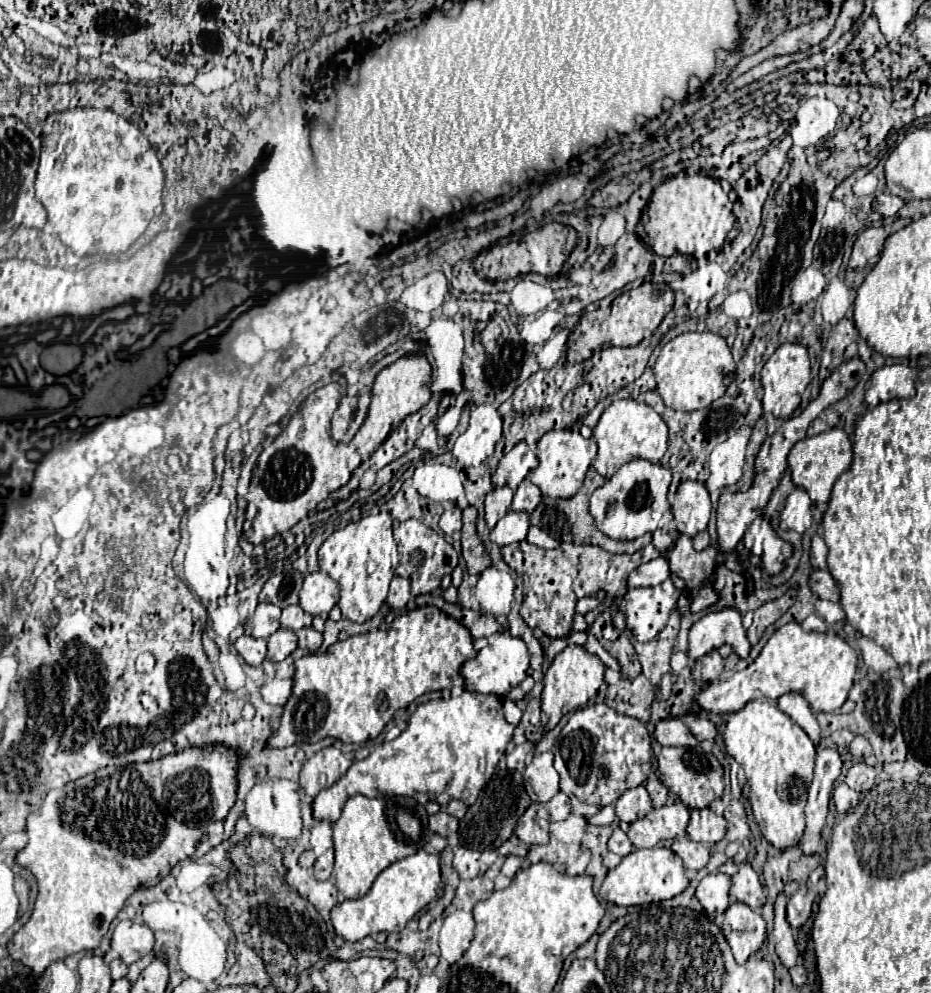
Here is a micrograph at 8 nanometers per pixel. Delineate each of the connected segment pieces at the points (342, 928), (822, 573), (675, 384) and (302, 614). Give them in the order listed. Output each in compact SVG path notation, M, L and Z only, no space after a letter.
M419 850L413 856L397 860L375 878L371 890L363 898L343 900L335 906L335 910L331 910L331 924L335 934L347 942L357 942L375 932L401 932L405 924L437 896L439 882L441 872L437 854Z
M813 570L813 572L809 574L809 588L811 588L819 598L825 598L825 600L831 600L831 602L839 602L837 584L835 584L833 576L831 576L827 570Z
M685 332L669 340L655 362L657 392L663 402L673 410L699 410L707 408L713 400L721 398L735 378L735 360L723 336L713 332Z
M299 604L295 606L287 606L283 608L283 614L281 614L281 628L289 628L293 632L297 632L299 628L305 628L305 626L311 626L311 614L307 614Z

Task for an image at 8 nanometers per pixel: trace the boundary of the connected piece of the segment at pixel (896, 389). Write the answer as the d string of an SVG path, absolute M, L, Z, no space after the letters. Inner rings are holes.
M893 364L875 370L865 386L865 401L875 407L893 399L908 399L915 396L915 374L909 366Z

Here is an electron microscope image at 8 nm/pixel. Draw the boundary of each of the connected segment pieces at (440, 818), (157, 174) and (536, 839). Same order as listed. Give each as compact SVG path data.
M439 810L437 814L433 814L429 818L429 830L435 834L441 834L441 836L449 836L451 832L455 832L457 824L459 824L459 820L455 816L447 814L445 810Z
M73 108L47 116L41 132L41 162L37 170L37 198L47 210L67 210L63 218L49 214L49 224L59 240L77 250L77 256L91 254L121 254L125 252L147 228L155 208L161 204L163 190L163 168L143 132L127 118L113 110L97 108Z
M539 802L531 804L525 810L525 814L519 818L515 834L531 846L547 844L549 842L549 814L547 814L545 804L539 804Z

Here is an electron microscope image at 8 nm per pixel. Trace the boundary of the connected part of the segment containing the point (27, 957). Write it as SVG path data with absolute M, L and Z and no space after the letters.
M209 746L209 748L187 748L179 754L169 754L161 760L155 760L155 762L145 762L145 764L127 764L123 768L103 768L87 778L81 778L81 780L75 780L63 788L57 788L57 790L51 790L41 808L31 812L27 816L27 836L29 836L29 842L27 846L15 856L15 864L27 868L35 878L37 878L37 900L35 900L35 906L33 906L33 912L31 912L31 918L27 920L27 924L17 932L13 934L11 942L7 944L7 950L11 954L11 958L15 958L17 962L23 962L25 966L29 966L35 974L41 974L51 962L55 960L63 960L65 956L69 954L75 954L75 952L83 952L83 950L95 950L101 942L101 938L105 936L105 932L109 930L109 924L113 922L113 918L119 914L119 910L123 908L125 900L139 888L139 886L151 886L151 884L157 884L163 876L169 874L169 870L189 858L193 852L195 852L195 846L197 842L205 836L205 826L211 824L211 822L219 822L227 816L227 812L231 810L231 806L235 804L235 796L237 796L237 784L235 784L235 772L237 772L237 754L229 748L223 748L223 746Z

